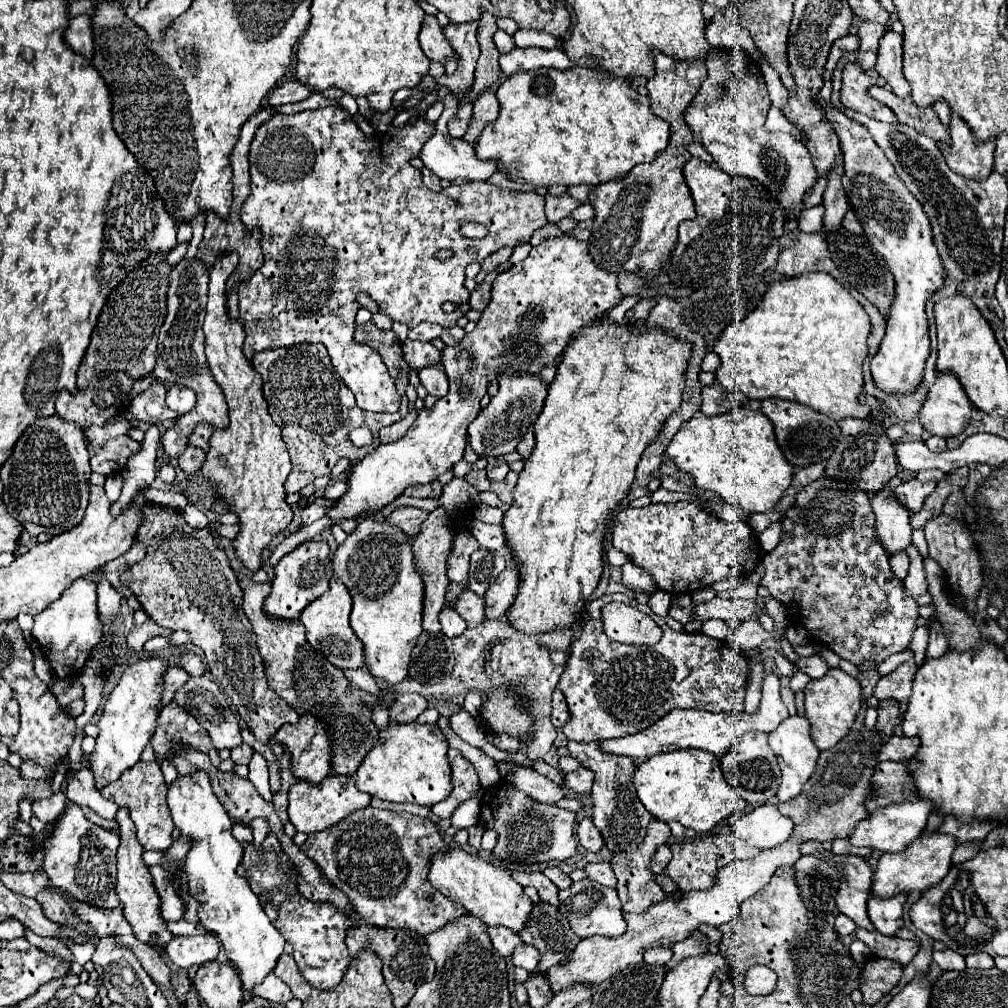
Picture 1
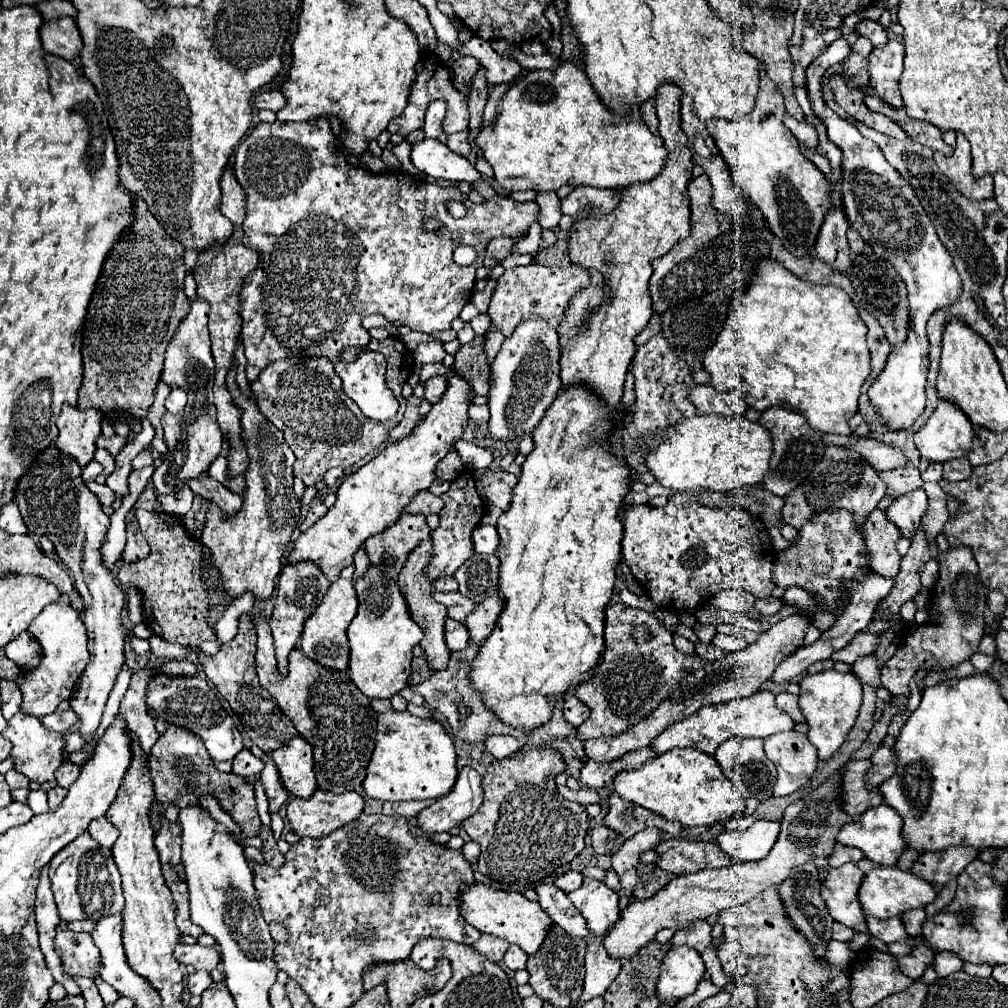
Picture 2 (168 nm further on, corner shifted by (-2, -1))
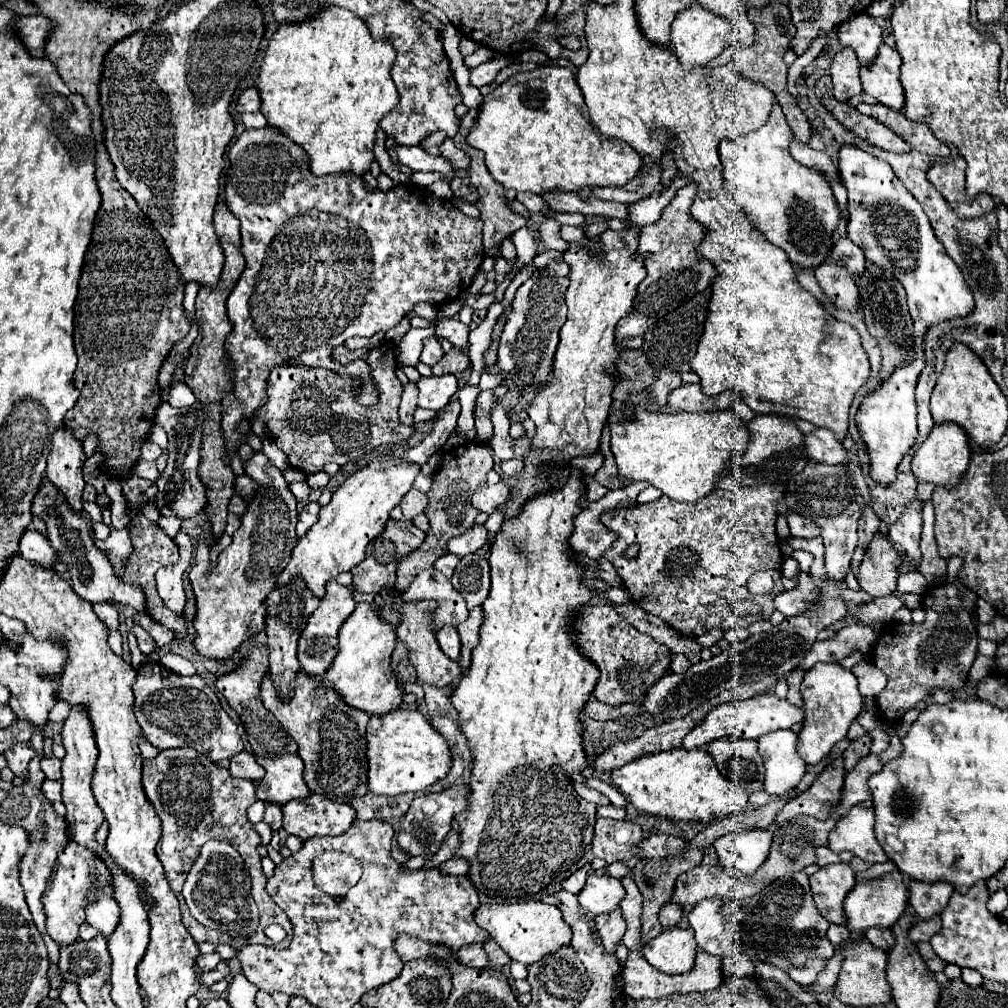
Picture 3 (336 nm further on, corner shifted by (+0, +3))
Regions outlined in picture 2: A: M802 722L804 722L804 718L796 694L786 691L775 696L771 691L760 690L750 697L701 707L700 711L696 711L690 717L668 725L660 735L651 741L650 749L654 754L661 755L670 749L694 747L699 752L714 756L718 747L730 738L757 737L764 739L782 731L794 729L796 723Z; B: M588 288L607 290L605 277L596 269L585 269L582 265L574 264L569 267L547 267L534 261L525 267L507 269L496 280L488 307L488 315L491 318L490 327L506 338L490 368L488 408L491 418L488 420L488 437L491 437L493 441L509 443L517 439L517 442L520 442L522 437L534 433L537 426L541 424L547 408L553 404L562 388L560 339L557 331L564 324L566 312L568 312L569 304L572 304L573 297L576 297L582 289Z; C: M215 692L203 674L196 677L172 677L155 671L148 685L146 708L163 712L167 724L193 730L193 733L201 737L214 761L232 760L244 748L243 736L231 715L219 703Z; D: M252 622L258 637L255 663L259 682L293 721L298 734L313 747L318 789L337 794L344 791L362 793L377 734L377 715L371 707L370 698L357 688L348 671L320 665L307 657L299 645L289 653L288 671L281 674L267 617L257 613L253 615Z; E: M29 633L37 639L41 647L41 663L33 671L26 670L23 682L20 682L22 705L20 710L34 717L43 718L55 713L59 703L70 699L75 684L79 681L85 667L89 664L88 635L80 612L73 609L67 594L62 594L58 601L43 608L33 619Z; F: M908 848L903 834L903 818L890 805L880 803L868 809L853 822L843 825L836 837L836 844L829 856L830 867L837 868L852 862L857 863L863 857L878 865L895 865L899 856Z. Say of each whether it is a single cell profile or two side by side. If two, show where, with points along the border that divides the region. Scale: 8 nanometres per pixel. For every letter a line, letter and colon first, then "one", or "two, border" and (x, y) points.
A: two, border (776, 696), (775, 704), (796, 722)
B: two, border (556, 331), (542, 319), (527, 319), (506, 337)
C: one
D: one
E: one
F: two, border (836, 842), (847, 846), (856, 846), (864, 856)

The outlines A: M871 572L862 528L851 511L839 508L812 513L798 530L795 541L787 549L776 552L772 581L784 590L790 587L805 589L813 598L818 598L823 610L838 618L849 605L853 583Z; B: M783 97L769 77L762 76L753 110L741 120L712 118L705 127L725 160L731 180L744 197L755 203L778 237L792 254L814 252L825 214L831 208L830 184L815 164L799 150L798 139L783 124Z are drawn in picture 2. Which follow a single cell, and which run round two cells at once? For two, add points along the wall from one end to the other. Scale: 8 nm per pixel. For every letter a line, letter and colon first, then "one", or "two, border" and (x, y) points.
A: one
B: one

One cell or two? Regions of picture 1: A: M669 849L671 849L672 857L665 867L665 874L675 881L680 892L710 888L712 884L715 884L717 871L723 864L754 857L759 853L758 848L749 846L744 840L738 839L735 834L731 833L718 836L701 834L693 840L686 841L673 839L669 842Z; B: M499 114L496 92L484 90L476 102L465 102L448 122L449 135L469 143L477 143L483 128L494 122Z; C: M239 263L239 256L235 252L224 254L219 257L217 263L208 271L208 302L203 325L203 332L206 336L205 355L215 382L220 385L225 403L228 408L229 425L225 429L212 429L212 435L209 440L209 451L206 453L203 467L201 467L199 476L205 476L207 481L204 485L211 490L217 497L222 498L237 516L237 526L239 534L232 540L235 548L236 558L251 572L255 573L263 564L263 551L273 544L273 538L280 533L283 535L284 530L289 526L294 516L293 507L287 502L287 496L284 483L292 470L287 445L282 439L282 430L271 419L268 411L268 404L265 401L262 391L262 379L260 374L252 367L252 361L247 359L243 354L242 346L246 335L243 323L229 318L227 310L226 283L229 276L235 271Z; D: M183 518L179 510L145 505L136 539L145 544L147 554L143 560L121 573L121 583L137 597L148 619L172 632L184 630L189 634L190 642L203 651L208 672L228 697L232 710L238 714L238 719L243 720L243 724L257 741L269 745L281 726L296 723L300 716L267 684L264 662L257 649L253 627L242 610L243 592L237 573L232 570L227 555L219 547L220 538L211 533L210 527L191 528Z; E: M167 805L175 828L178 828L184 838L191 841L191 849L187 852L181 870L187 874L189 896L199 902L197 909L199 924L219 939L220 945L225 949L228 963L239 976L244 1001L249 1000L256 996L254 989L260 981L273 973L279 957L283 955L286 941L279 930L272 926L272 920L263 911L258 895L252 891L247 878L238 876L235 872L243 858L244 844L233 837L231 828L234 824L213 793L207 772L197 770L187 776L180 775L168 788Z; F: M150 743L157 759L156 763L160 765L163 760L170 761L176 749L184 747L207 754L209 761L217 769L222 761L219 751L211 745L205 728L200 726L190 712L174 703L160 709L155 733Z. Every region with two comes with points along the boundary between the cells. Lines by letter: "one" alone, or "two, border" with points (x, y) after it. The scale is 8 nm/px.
A: one
B: two, border (473, 103), (469, 123), (462, 138)
C: one
D: one
E: one
F: one

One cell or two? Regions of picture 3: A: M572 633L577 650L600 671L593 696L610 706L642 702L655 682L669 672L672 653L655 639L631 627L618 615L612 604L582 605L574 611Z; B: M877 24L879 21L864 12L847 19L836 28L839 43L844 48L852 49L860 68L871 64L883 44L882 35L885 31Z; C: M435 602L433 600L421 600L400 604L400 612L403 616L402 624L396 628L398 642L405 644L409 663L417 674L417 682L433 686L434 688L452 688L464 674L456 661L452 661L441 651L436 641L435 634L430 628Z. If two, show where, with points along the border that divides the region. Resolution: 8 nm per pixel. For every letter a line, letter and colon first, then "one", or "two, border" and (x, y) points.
A: one
B: one
C: one

